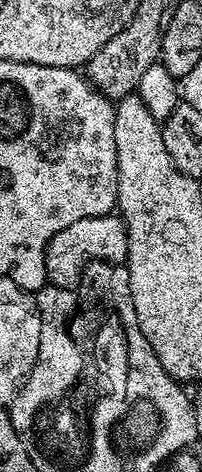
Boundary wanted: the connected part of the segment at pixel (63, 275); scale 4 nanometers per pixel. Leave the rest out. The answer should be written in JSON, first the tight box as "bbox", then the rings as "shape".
{"bbox":[45,215,127,289],"shape":[[[118,215],[81,218],[73,222],[73,226],[65,226],[65,230],[57,230],[45,252],[47,284],[56,288],[78,289],[84,279],[85,269],[91,264],[90,260],[100,260],[103,264],[126,265],[127,228]]]}

